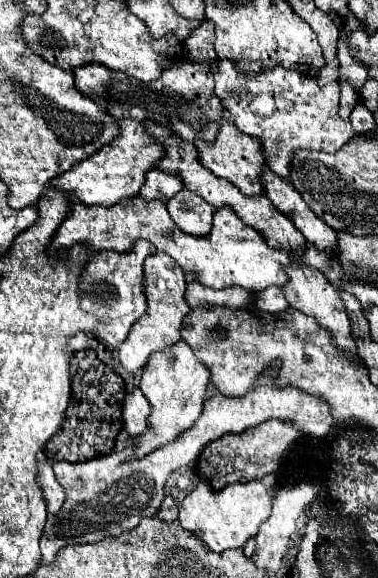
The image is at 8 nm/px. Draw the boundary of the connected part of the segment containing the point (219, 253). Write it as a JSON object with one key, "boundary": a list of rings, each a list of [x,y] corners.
{"boundary":[[[135,197],[133,201],[121,201],[109,209],[107,207],[87,207],[83,203],[77,203],[77,205],[73,205],[73,213],[69,213],[69,219],[65,219],[61,223],[57,237],[53,237],[53,249],[69,249],[69,245],[73,245],[73,243],[87,243],[89,249],[93,249],[93,251],[101,251],[101,249],[129,251],[133,247],[133,241],[139,237],[151,241],[159,251],[171,255],[183,271],[195,273],[201,285],[207,285],[213,289],[239,285],[239,287],[247,289],[249,293],[259,293],[265,287],[271,287],[271,285],[279,287],[279,285],[285,285],[285,281],[287,281],[285,267],[289,265],[289,255],[285,251],[271,249],[267,245],[263,233],[245,225],[231,207],[215,209],[213,229],[211,229],[209,237],[193,237],[193,235],[187,235],[181,229],[177,229],[177,225],[169,225],[169,213],[165,209],[165,203],[161,203],[161,201],[145,201],[141,197]]]}

